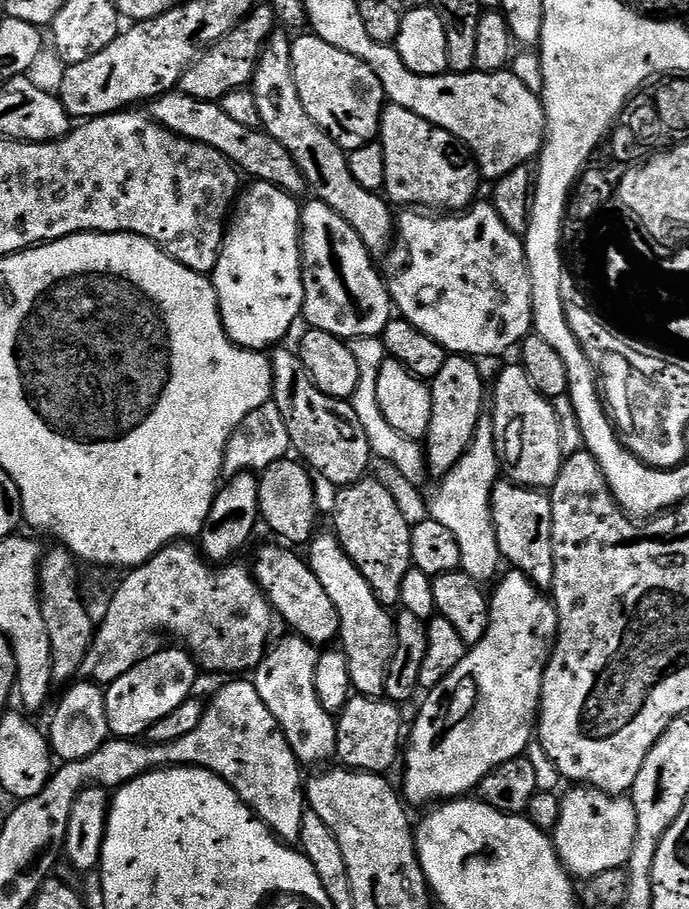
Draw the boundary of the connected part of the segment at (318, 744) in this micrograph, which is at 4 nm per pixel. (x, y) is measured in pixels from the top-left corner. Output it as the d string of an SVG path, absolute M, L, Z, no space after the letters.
M287 635L265 651L250 679L258 690L258 698L262 698L262 702L266 702L266 710L274 714L286 742L290 742L290 750L294 750L301 765L331 761L336 754L336 722L333 713L318 702L318 694L314 690L317 649L300 636Z

